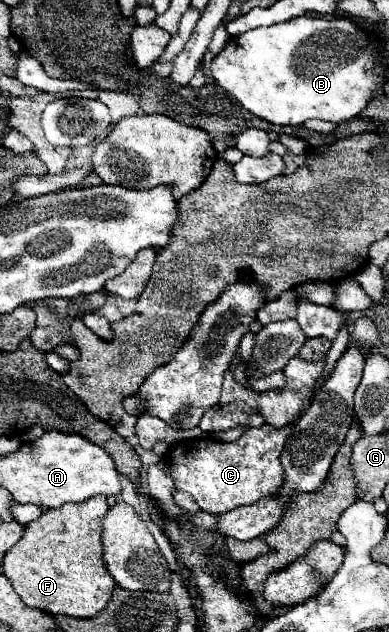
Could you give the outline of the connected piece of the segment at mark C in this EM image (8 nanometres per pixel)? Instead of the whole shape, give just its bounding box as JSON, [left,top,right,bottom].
[164,424,292,516]

